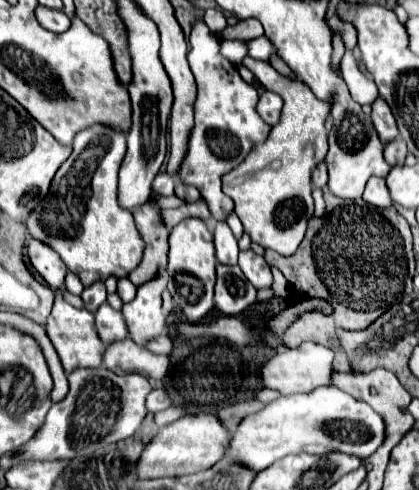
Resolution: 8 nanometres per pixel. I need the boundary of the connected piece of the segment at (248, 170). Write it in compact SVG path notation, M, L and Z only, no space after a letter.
M246 56L242 64L252 70L266 90L282 96L284 108L282 118L272 128L268 140L256 144L246 160L224 176L224 192L234 200L234 210L252 242L258 242L262 248L270 248L278 254L292 256L304 238L306 222L314 214L310 172L328 152L324 122L330 116L332 104L318 100L300 80L280 76L268 62Z

